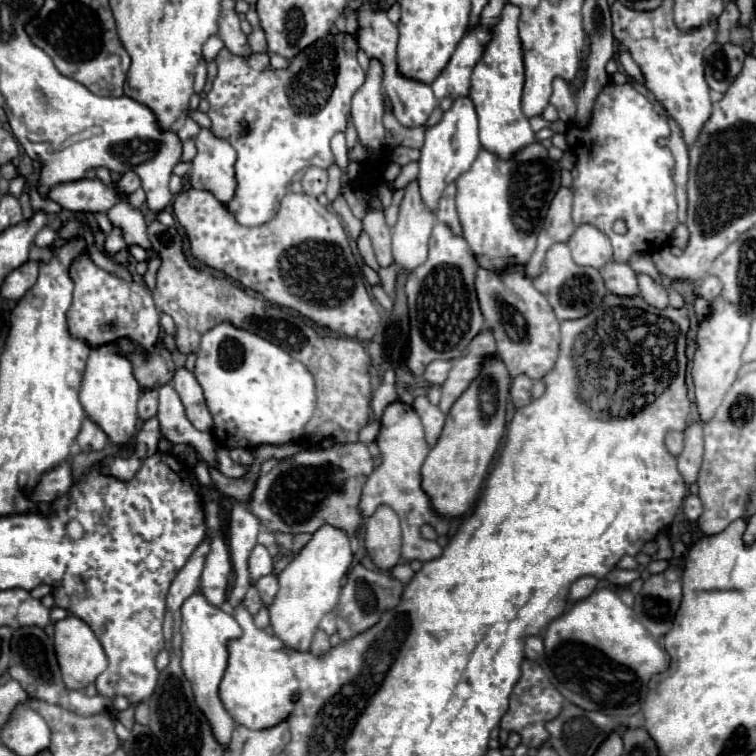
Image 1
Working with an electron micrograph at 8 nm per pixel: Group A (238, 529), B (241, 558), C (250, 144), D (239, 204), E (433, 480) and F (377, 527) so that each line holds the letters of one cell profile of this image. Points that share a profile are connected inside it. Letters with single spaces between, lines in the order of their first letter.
A B
C D
E
F

